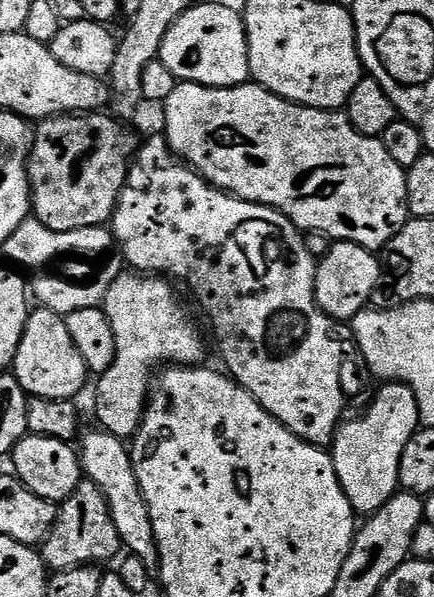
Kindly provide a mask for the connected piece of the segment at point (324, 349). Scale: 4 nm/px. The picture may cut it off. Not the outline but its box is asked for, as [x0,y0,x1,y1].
[109,135,345,448]

